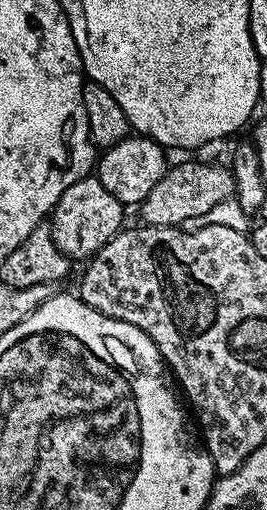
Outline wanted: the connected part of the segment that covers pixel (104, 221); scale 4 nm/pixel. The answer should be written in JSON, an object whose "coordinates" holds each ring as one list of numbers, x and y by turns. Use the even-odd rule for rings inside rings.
{"coordinates":[[98,177,78,179,73,185,69,185,69,189,65,189,65,193,61,193,55,210,49,216,53,241,57,241,57,249,61,249,61,253,65,253,72,261,90,260,91,256,98,253,124,226,123,211,125,204,117,201,117,197,113,197,113,193,109,193,105,185,101,185]]}

